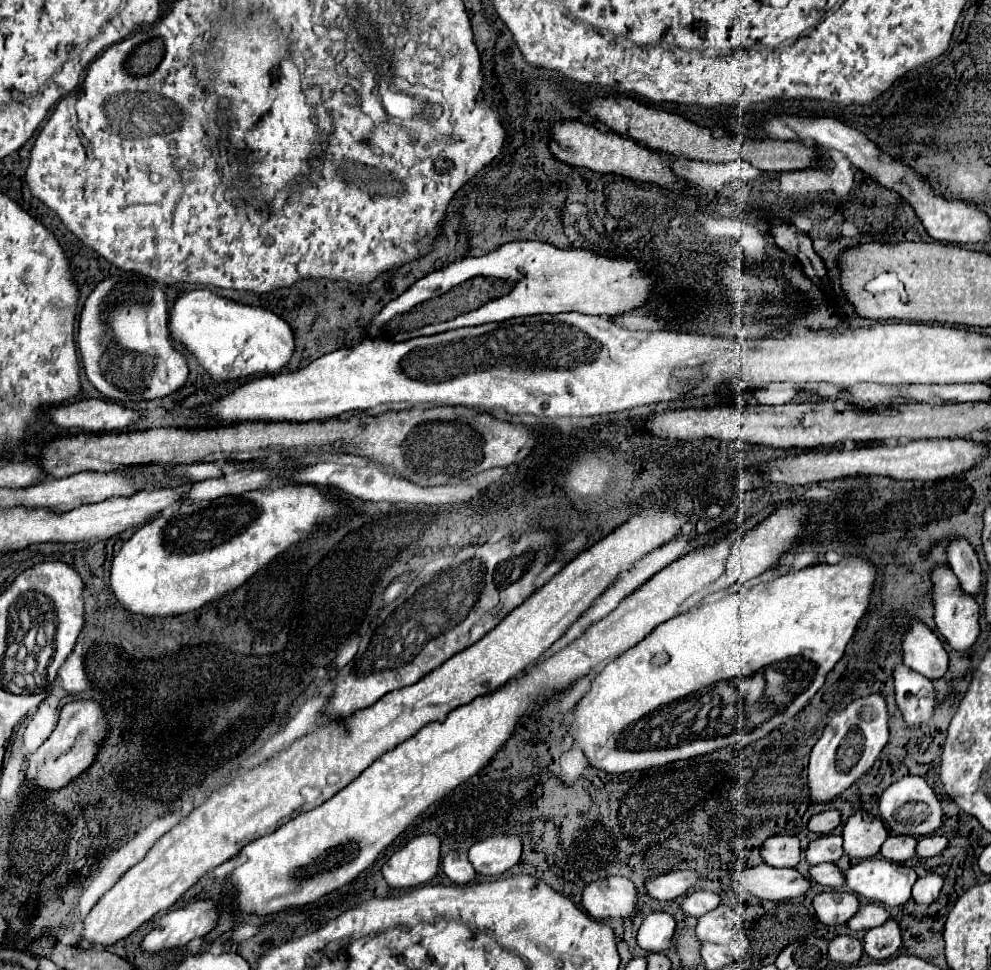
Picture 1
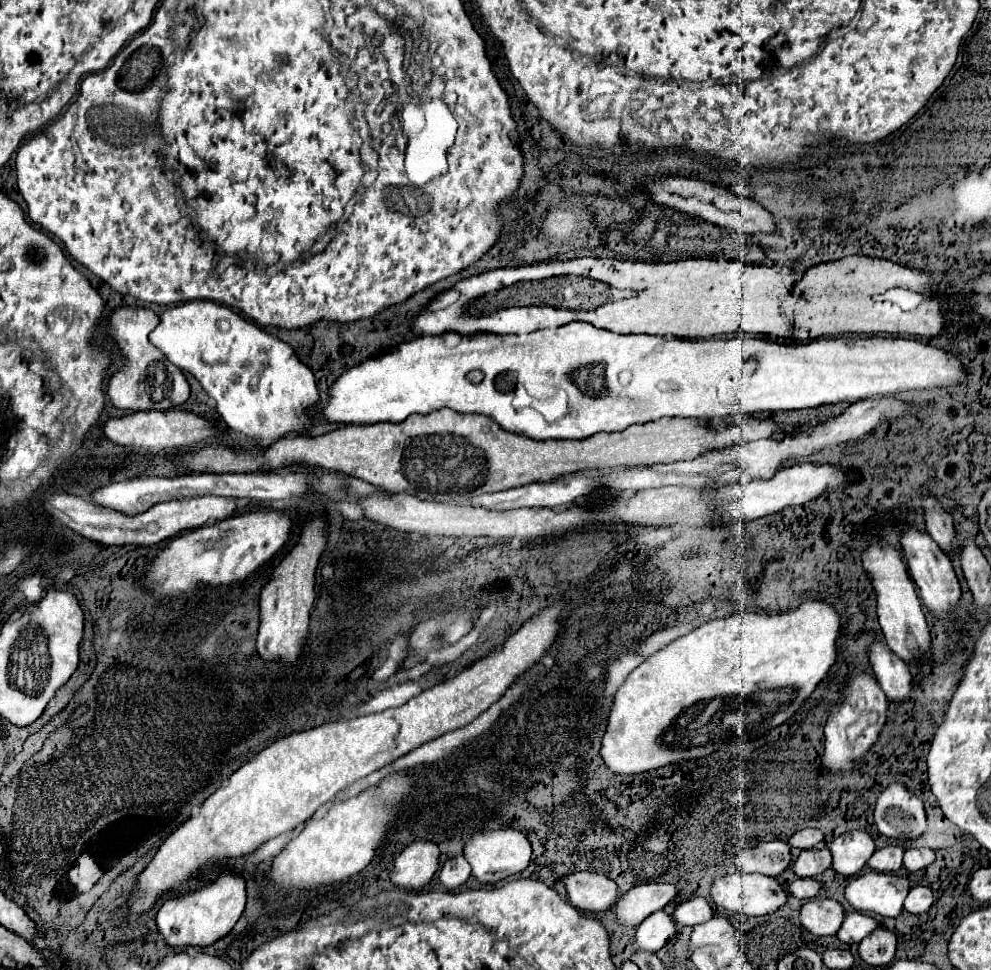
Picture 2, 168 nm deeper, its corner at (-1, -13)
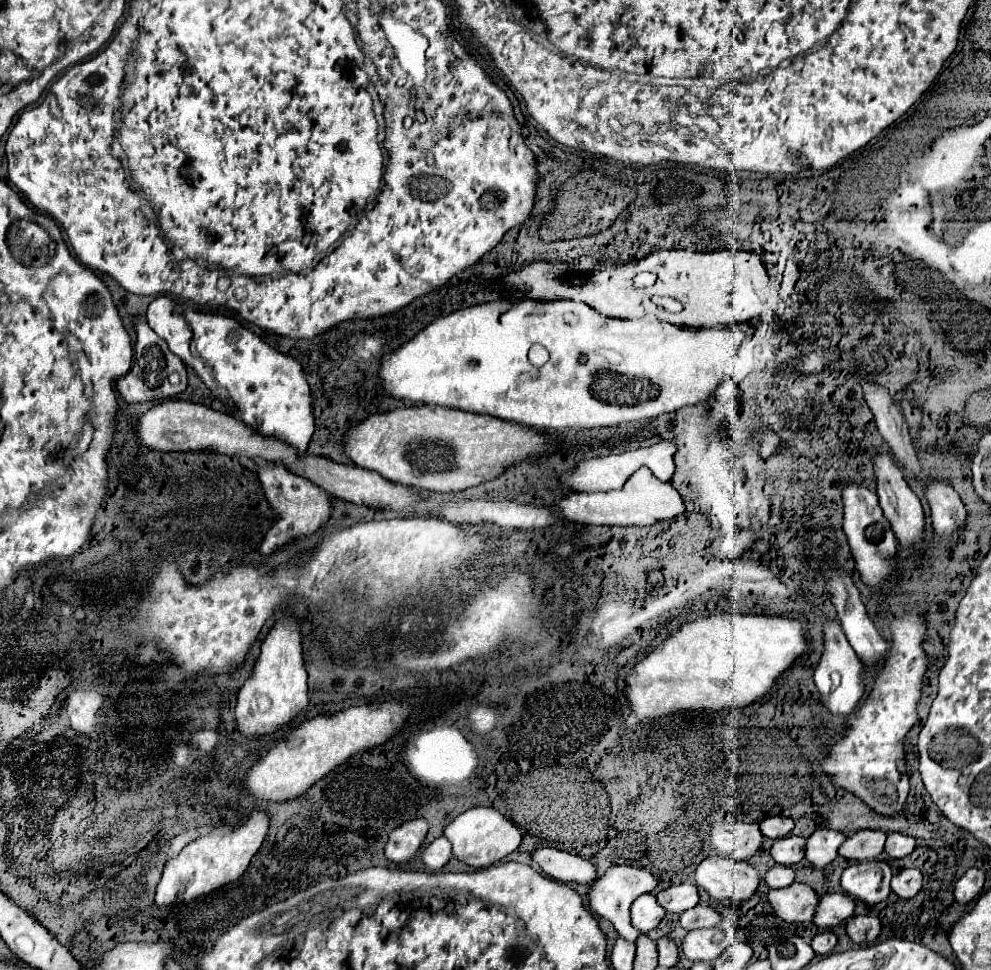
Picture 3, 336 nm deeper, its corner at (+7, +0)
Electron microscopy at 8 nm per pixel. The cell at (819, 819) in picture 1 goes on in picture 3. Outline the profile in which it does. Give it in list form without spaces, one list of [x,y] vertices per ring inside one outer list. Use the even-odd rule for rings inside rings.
[[[771,816],[771,818],[765,818],[761,822],[763,836],[771,838],[771,840],[787,836],[793,828],[795,828],[795,822],[791,818],[785,818],[785,816]]]

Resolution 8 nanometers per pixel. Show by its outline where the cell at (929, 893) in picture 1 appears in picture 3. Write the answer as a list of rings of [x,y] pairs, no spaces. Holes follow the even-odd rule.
[[[909,868],[909,870],[901,870],[893,880],[891,880],[891,890],[903,898],[909,900],[913,898],[919,890],[921,890],[921,872],[917,868]]]

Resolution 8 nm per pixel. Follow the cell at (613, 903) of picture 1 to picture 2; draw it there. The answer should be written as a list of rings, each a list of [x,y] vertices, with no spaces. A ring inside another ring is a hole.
[[[579,871],[565,877],[569,901],[583,911],[605,911],[617,899],[617,885],[605,875],[595,871]]]

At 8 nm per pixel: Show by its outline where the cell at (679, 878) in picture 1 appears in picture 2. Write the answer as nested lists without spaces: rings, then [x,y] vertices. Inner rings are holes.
[[[643,883],[631,887],[613,905],[617,923],[625,927],[637,927],[651,913],[663,909],[675,897],[675,893],[677,889],[671,883]]]

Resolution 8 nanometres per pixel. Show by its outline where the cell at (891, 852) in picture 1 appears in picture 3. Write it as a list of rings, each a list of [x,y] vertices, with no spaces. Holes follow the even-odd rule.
[[[859,830],[857,834],[849,836],[843,846],[839,848],[839,854],[849,860],[873,860],[883,854],[885,850],[887,834],[879,830]]]

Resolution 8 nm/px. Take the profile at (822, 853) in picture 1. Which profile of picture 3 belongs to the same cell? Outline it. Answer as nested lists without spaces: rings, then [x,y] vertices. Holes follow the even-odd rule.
[[[785,836],[775,840],[775,844],[771,846],[771,856],[777,864],[785,864],[785,866],[793,866],[797,862],[801,862],[805,858],[805,838],[801,836]]]

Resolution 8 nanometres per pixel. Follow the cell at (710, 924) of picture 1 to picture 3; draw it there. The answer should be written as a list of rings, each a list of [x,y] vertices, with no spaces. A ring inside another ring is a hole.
[[[695,906],[695,908],[687,910],[687,912],[683,912],[681,920],[679,920],[681,928],[685,928],[685,930],[713,928],[719,922],[721,922],[721,916],[713,908],[709,908],[709,906]]]

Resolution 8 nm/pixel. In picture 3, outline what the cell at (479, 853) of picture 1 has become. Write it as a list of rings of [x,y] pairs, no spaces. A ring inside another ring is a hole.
[[[471,808],[463,812],[443,830],[443,836],[447,836],[447,840],[453,844],[453,856],[473,868],[487,868],[503,860],[515,852],[523,840],[519,828],[493,808]]]

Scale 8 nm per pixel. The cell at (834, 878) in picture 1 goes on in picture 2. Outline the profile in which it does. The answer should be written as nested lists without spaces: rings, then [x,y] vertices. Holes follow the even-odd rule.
[[[795,879],[787,887],[789,895],[793,895],[797,899],[813,899],[819,893],[819,889],[821,889],[821,885],[815,879]]]

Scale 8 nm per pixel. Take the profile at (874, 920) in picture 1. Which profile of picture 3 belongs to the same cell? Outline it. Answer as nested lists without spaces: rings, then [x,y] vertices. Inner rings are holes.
[[[835,892],[819,900],[819,910],[813,918],[813,924],[821,930],[831,930],[837,924],[849,920],[851,916],[855,916],[855,900],[847,894]]]

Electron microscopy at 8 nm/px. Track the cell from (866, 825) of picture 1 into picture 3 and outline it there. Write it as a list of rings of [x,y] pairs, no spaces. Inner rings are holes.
[[[819,828],[807,838],[805,858],[815,866],[827,866],[837,858],[839,846],[845,842],[845,834],[833,828]]]

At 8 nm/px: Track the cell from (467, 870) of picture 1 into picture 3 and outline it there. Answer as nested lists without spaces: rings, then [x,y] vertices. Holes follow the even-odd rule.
[[[445,836],[433,840],[425,852],[423,852],[423,862],[431,868],[431,870],[441,870],[449,860],[451,860],[451,842],[447,842]]]

